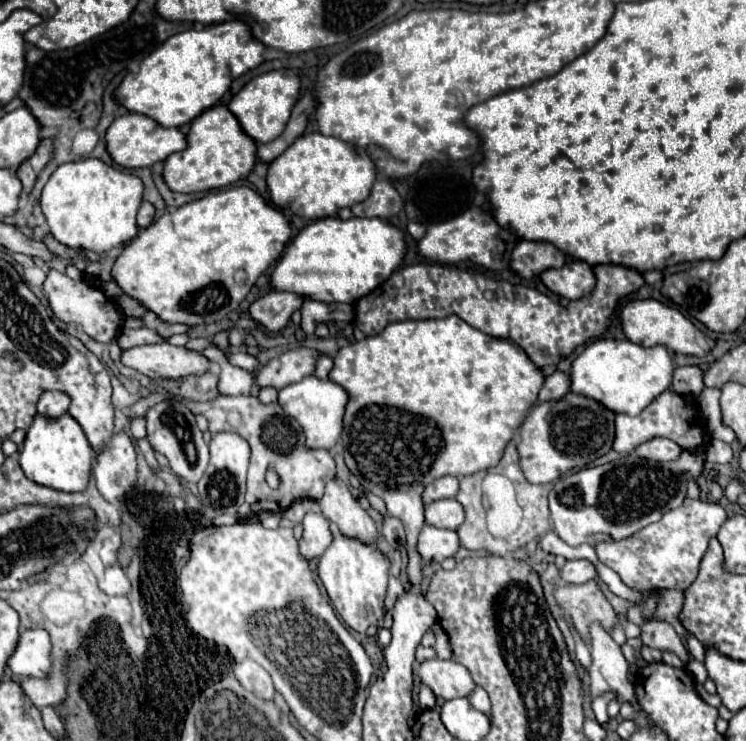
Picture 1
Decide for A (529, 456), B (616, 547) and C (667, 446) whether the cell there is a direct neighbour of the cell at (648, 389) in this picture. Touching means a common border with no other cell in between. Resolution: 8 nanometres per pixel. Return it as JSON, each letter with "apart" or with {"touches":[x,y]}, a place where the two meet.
{"A":{"touches":[594,400]},"B":"apart","C":"apart"}

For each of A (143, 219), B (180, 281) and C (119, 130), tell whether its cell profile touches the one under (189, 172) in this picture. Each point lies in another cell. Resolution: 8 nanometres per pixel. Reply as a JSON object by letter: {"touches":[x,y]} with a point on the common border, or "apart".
{"A":"apart","B":{"touches":[220,188]},"C":{"touches":[178,151]}}

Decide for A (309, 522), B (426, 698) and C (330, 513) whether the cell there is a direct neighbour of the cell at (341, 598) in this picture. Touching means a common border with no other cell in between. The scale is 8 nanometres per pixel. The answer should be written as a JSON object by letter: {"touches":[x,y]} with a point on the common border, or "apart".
{"A":{"touches":[325,550]},"B":"apart","C":{"touches":[359,540]}}

